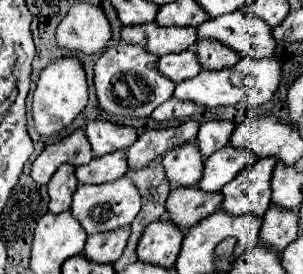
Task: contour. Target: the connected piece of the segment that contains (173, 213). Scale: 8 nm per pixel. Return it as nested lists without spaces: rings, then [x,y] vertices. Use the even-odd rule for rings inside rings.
[[[199,186],[173,188],[167,198],[167,218],[179,228],[201,222],[205,216],[213,214],[223,202],[221,192],[203,192]]]

